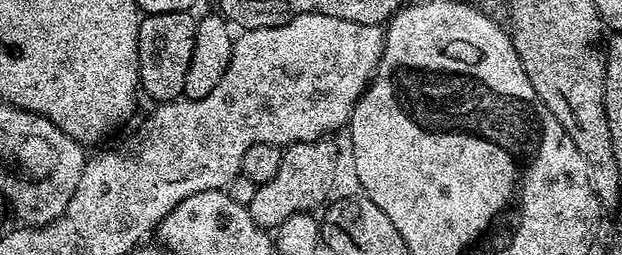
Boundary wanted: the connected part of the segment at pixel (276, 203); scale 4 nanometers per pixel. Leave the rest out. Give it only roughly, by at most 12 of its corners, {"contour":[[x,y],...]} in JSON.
{"contour":[[328,139],[289,145],[278,175],[246,207],[275,231],[329,200],[336,149]]}

